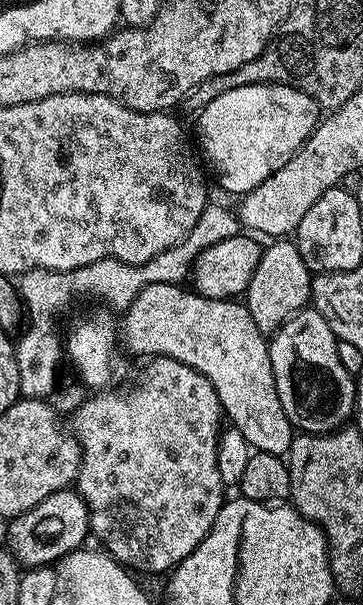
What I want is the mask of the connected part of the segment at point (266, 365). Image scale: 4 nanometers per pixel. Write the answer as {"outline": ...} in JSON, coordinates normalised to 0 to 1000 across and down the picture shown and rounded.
{"outline":[[[479,466],[397,473],[350,512],[339,514],[336,531],[328,534],[325,559],[339,577],[355,587],[408,585],[405,588],[477,592],[556,615],[556,621],[567,621],[567,628],[590,635],[590,648],[601,648],[601,661],[625,696],[639,696],[631,699],[647,711],[678,721],[697,745],[791,752],[810,722],[810,706],[777,674],[777,661],[766,661],[766,641],[755,635],[755,615],[738,580],[741,560],[711,542],[711,536],[700,536],[700,522],[689,522],[669,498],[562,493],[526,478],[504,479],[507,476],[504,471]]]}

